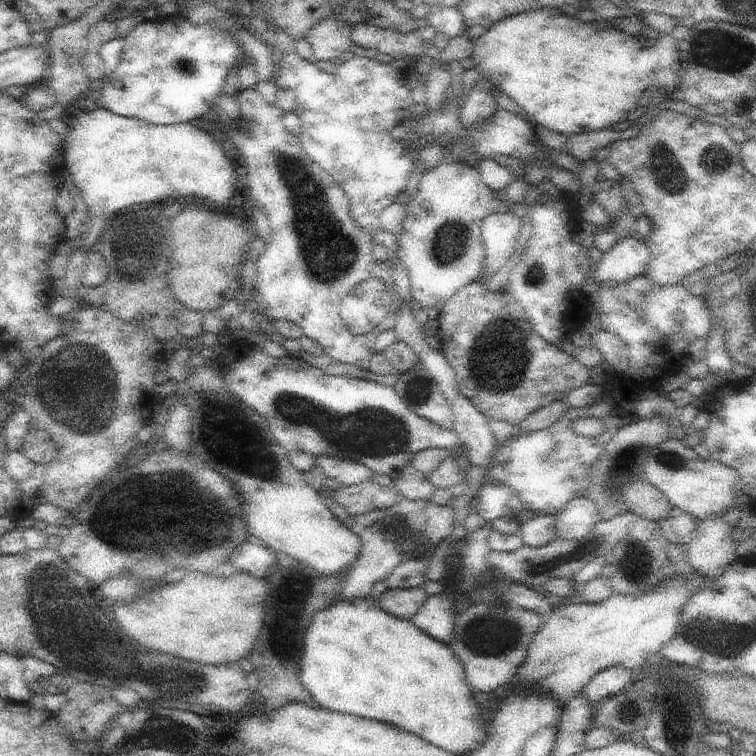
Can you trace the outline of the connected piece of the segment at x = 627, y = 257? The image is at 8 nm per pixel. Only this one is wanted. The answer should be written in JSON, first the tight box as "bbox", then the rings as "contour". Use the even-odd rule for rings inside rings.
{"bbox":[592,236,651,282],"contour":[[[627,236],[603,254],[592,271],[595,282],[617,280],[624,282],[645,274],[651,254],[644,241]]]}

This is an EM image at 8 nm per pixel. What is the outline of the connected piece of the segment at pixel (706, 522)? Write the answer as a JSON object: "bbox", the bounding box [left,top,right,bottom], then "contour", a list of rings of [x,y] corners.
{"bbox":[687,517,737,579],"contour":[[[708,517],[699,521],[692,540],[687,544],[689,550],[689,568],[703,579],[719,579],[737,559],[736,541],[730,537],[731,526],[722,517]]]}

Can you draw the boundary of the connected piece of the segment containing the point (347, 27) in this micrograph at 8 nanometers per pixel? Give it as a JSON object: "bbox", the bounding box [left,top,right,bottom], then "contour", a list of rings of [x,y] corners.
{"bbox":[306,15,353,60],"contour":[[[334,15],[321,20],[306,39],[313,49],[313,60],[336,60],[353,44],[353,26]]]}

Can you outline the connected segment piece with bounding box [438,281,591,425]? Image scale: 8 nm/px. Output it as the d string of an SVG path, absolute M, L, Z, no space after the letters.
M478 281L460 289L438 316L440 351L454 369L460 392L489 420L506 420L519 425L551 402L561 401L572 388L590 384L590 370L577 358L546 342L532 326L528 313L510 291L491 291Z

